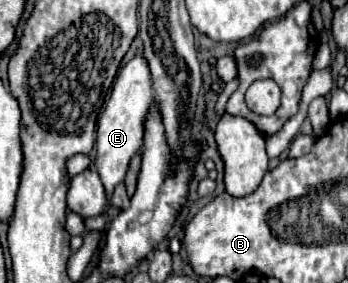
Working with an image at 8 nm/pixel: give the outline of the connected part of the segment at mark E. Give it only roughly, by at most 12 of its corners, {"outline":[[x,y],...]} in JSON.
{"outline":[[143,47],[121,67],[97,121],[107,189],[143,149],[153,107]]}

